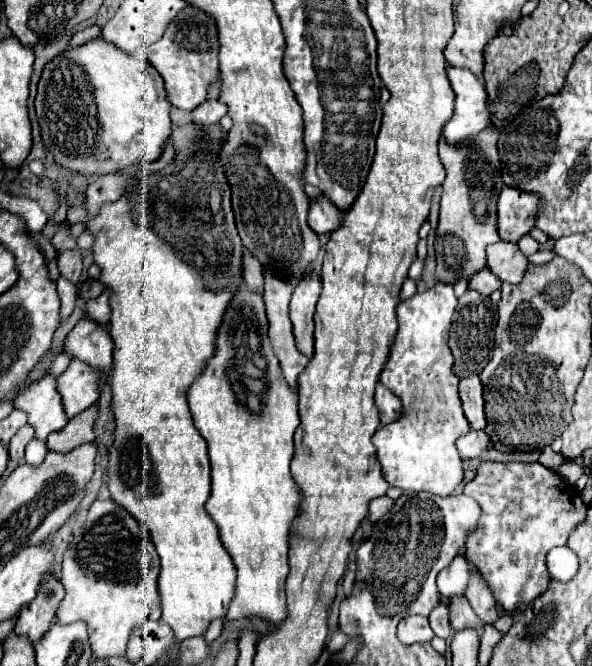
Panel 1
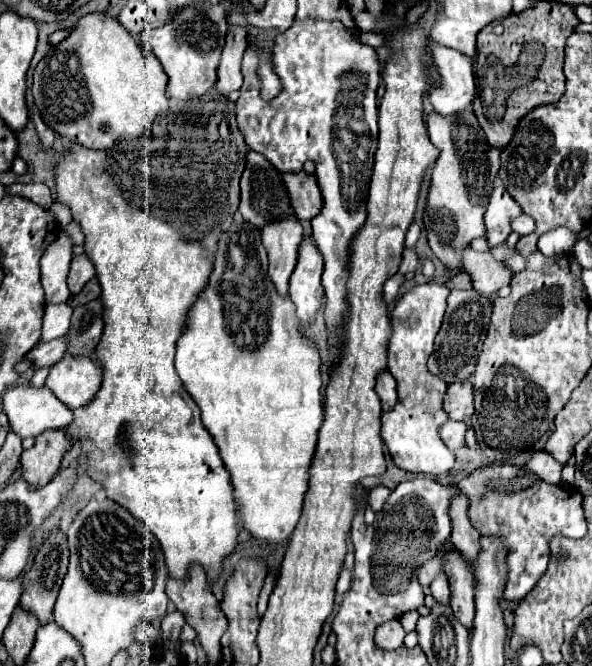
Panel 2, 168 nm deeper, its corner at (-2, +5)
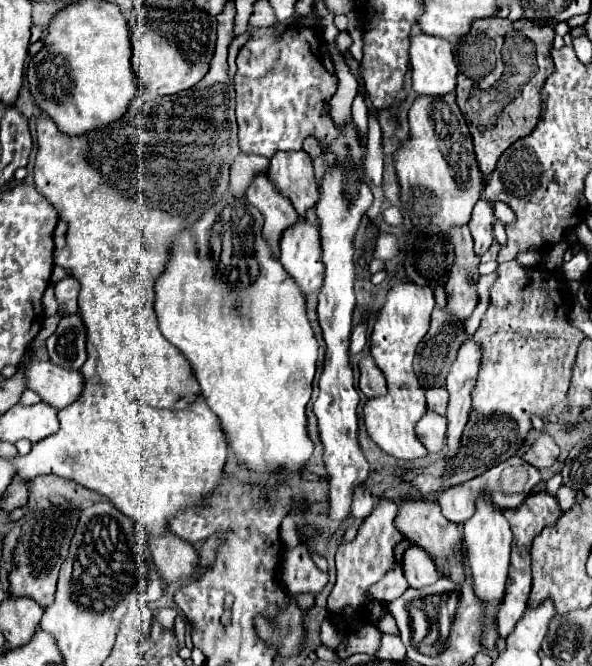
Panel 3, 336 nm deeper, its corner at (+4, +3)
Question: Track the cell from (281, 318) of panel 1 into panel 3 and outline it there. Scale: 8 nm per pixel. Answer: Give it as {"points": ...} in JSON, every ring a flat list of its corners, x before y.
{"points":[[257,174,255,180,249,184,247,200,261,212,261,216,265,220,263,240,267,240,267,244,273,252,273,258,277,258,281,252,279,250,281,236,283,236,285,228,289,228,301,220,299,214,295,212,291,202,277,192,277,188,267,180,265,174]]}

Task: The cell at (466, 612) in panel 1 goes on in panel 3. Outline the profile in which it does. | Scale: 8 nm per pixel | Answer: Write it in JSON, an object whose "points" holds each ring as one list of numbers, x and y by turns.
{"points":[[411,546,405,552,403,572,405,572,405,578,407,578,409,586,415,588,415,590,419,590,423,586,429,586,429,584,435,584,439,580,439,574,437,574,437,568,435,568,433,560,419,546]]}

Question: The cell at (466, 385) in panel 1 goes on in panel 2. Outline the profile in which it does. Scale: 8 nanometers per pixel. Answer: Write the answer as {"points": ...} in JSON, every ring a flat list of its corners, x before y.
{"points":[[469,380,453,382,447,386,443,410,453,420,465,420,473,414,473,384]]}

